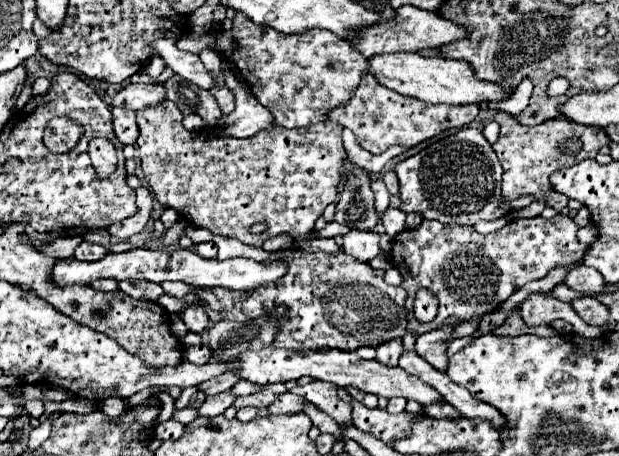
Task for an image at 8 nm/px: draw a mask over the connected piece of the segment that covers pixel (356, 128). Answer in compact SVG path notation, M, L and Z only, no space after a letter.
M364 74L362 84L354 92L354 98L348 100L346 106L332 110L330 120L338 122L344 128L350 128L358 144L370 154L382 154L394 144L412 148L426 138L438 136L444 130L468 126L478 116L478 112L480 108L476 108L476 104L420 104L420 100L412 100L412 96L400 96L398 92L376 84L376 78L372 74Z

